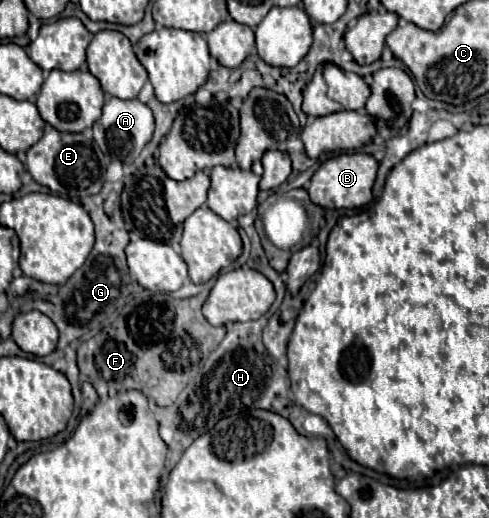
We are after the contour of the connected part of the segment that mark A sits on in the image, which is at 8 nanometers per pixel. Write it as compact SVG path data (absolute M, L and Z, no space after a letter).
M109 98L103 106L103 116L93 124L93 140L103 150L105 156L131 164L143 150L143 146L153 136L153 114L149 106L141 104L139 100L121 100Z

